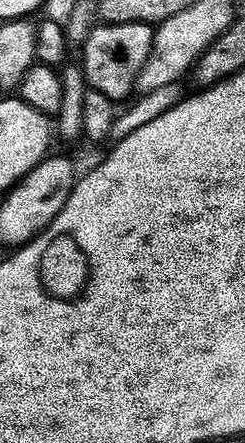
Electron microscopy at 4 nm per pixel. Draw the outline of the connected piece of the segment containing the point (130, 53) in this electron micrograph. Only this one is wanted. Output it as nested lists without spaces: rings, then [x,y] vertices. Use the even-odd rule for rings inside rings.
[[[124,22],[123,24],[103,24],[91,28],[86,41],[81,44],[80,65],[87,85],[93,91],[104,94],[109,100],[121,102],[131,91],[135,91],[138,75],[144,62],[148,62],[150,51],[154,49],[154,28],[149,24]]]

